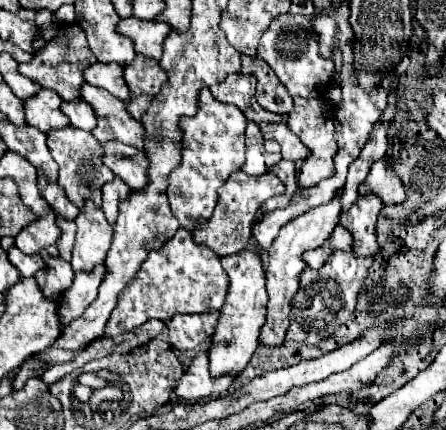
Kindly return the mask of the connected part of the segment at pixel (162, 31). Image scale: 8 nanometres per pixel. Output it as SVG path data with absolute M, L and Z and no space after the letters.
M130 16L130 18L124 18L118 22L118 32L122 32L122 36L130 36L130 40L134 40L136 54L148 56L150 60L160 60L162 44L164 44L164 38L168 36L170 28L168 28L168 24L162 24L162 22L142 22L142 20Z

